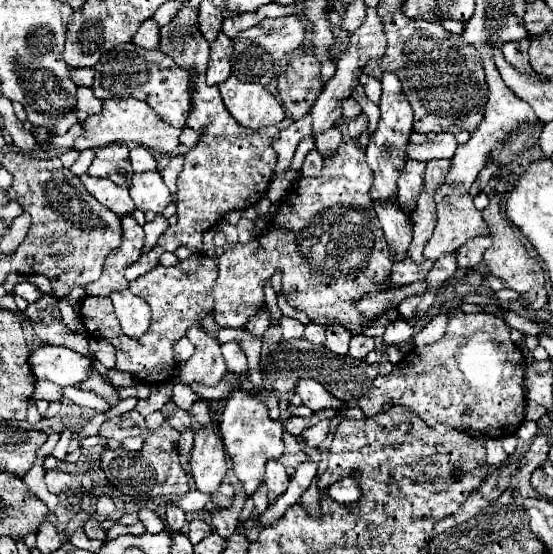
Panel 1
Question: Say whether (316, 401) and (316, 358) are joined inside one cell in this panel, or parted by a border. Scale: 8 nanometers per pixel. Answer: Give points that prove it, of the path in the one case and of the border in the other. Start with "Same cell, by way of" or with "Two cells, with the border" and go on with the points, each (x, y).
Two cells, with the border (295, 393), (295, 385), (299, 381), (312, 379), (319, 382), (332, 396), (346, 403)

